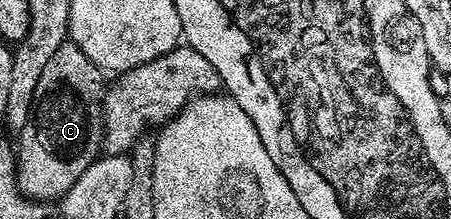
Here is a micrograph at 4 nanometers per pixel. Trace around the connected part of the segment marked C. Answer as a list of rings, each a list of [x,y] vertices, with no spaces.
[[[66,43],[51,55],[39,83],[35,83],[35,99],[29,112],[27,123],[16,138],[17,151],[17,186],[24,197],[38,203],[53,203],[65,196],[65,193],[91,167],[103,149],[105,123],[103,120],[103,81],[102,70],[80,50],[80,47]]]

